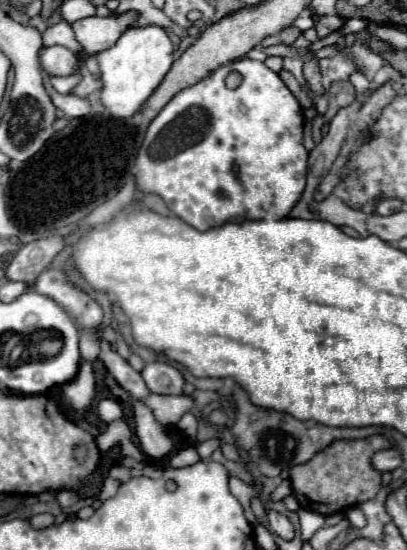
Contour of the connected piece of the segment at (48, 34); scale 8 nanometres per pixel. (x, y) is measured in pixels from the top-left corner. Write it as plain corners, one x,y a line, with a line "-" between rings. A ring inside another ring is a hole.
64,20
48,26
42,34
44,38
44,46
54,46
54,44
60,44
60,46
66,46
66,48
78,48
78,52
82,52
80,44
74,42
74,36
72,36
72,26

